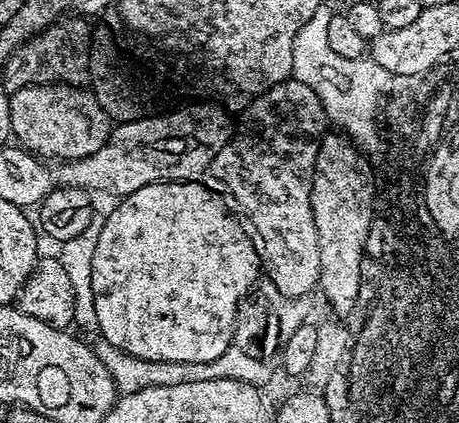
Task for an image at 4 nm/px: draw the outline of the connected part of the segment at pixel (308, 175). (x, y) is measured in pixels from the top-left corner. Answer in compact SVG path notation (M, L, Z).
M287 79L281 81L278 85L273 85L264 93L257 94L254 101L246 109L246 114L242 117L242 122L237 123L236 128L231 132L230 141L216 155L212 166L212 174L230 192L229 200L240 218L240 224L246 230L246 234L252 239L252 243L258 252L258 260L261 268L270 276L270 281L274 284L274 289L282 297L302 297L305 293L315 292L318 283L318 271L320 269L320 251L318 250L318 236L316 235L316 223L314 222L314 212L310 202L310 192L314 182L314 164L318 154L318 144L322 142L324 134L328 129L328 118L326 108L322 106L320 95L308 83L297 79Z

